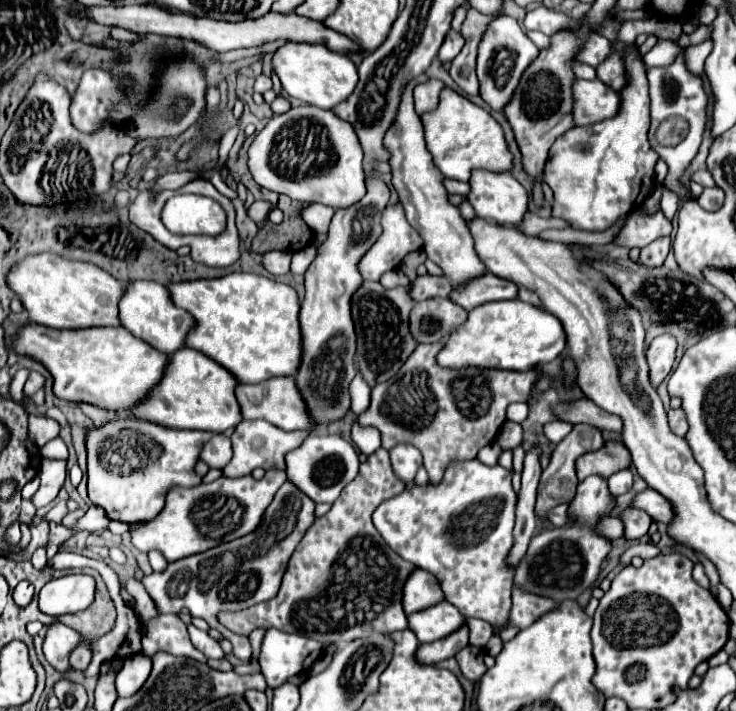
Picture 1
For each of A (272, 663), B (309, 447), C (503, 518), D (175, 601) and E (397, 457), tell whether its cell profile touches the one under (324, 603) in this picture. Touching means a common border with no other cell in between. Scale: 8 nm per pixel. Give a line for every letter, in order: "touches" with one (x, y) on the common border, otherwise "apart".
A: touches (297, 633)
B: touches (347, 484)
C: touches (381, 535)
D: touches (263, 601)
E: touches (393, 471)

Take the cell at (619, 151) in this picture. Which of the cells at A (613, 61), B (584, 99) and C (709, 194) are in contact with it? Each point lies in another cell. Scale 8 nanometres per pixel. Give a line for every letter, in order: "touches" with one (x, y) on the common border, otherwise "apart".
A: touches (626, 73)
B: touches (606, 118)
C: apart

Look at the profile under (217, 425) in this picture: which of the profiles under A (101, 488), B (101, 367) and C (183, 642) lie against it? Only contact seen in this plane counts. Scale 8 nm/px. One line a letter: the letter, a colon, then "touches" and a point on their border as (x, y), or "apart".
A: touches (170, 426)
B: touches (153, 387)
C: apart

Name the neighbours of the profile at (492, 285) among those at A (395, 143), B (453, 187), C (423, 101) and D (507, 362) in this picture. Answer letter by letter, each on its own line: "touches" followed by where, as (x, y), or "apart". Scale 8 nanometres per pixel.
A: touches (470, 280)
B: apart
C: apart
D: touches (493, 301)

